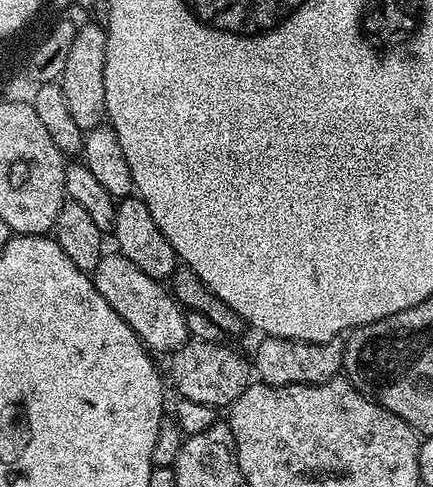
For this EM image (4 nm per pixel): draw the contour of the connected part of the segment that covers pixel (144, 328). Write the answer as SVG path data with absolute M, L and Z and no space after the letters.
M119 252L111 253L105 253L90 272L93 284L98 292L102 292L102 300L106 300L106 304L110 304L110 308L114 308L114 312L118 312L126 324L130 324L149 351L168 356L179 350L189 341L190 335L184 319L185 311L172 297L169 287L159 278L146 276L142 268L130 264L130 260L126 260Z

